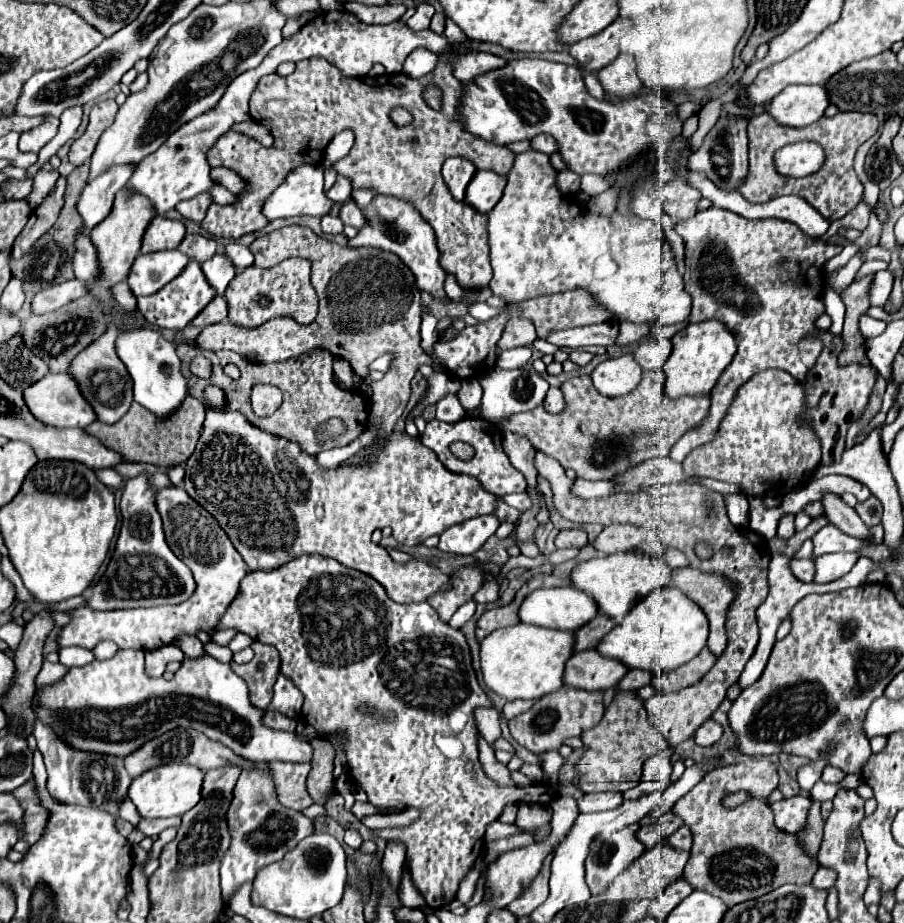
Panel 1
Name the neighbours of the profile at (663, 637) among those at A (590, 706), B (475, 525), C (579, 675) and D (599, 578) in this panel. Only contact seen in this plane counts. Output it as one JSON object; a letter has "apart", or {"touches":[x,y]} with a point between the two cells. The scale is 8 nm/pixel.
{"A":"apart","B":"apart","C":{"touches":[612,658]},"D":{"touches":[637,603]}}

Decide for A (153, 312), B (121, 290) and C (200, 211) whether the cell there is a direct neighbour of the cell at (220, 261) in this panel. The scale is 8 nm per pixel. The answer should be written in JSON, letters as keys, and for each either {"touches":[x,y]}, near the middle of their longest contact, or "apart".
{"A":{"touches":[207,280]},"B":"apart","C":"apart"}

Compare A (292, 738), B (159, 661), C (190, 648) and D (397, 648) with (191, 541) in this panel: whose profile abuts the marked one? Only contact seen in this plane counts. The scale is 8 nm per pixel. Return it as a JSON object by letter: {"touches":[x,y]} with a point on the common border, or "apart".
{"A":{"touches":[132,648]},"B":{"touches":[159,647]},"C":{"touches":[185,633]},"D":{"touches":[231,602]}}

